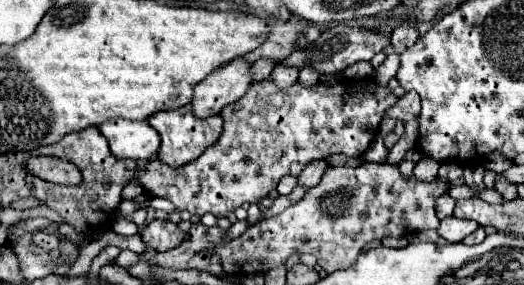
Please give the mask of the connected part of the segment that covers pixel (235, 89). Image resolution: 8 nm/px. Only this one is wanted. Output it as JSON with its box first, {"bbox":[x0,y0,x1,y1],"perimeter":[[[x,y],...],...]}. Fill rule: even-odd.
{"bbox":[190,58,250,118],"perimeter":[[[236,58],[216,68],[212,74],[208,74],[202,82],[194,86],[194,96],[190,102],[192,114],[196,118],[220,114],[224,106],[244,96],[250,82],[250,62],[244,62],[242,58]]]}

